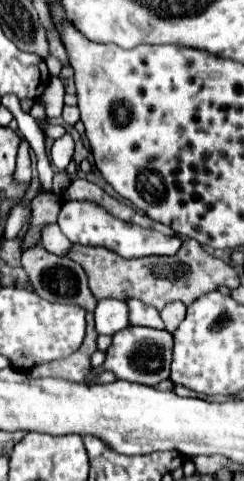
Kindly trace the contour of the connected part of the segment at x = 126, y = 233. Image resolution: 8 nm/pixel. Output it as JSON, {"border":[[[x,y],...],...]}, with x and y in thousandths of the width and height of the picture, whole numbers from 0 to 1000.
{"border":[[[266,418],[250,430],[234,464],[242,464],[258,489],[291,505],[430,514],[430,518],[447,518],[512,538],[561,538],[561,534],[611,534],[611,530],[717,530],[742,514],[734,493],[676,493],[668,484],[643,484],[627,476],[529,468],[463,447],[439,447],[414,426],[373,422],[373,418]]]}

